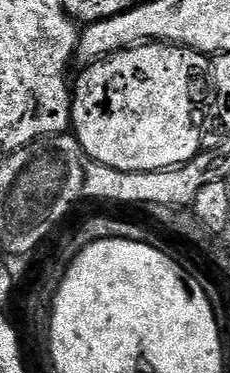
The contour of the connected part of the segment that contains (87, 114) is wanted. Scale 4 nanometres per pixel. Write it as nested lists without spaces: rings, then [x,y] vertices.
[[[161,42],[140,44],[132,46],[130,50],[120,50],[103,59],[102,62],[94,62],[82,71],[83,75],[73,82],[73,97],[71,99],[71,126],[75,139],[81,144],[81,148],[93,160],[105,164],[109,168],[117,168],[121,172],[153,172],[154,170],[171,170],[175,166],[185,164],[193,160],[201,149],[199,143],[199,130],[195,127],[195,102],[191,99],[191,89],[195,86],[195,78],[208,73],[211,68],[211,58],[205,54],[198,54],[196,50],[189,50],[185,46],[172,46]]]

